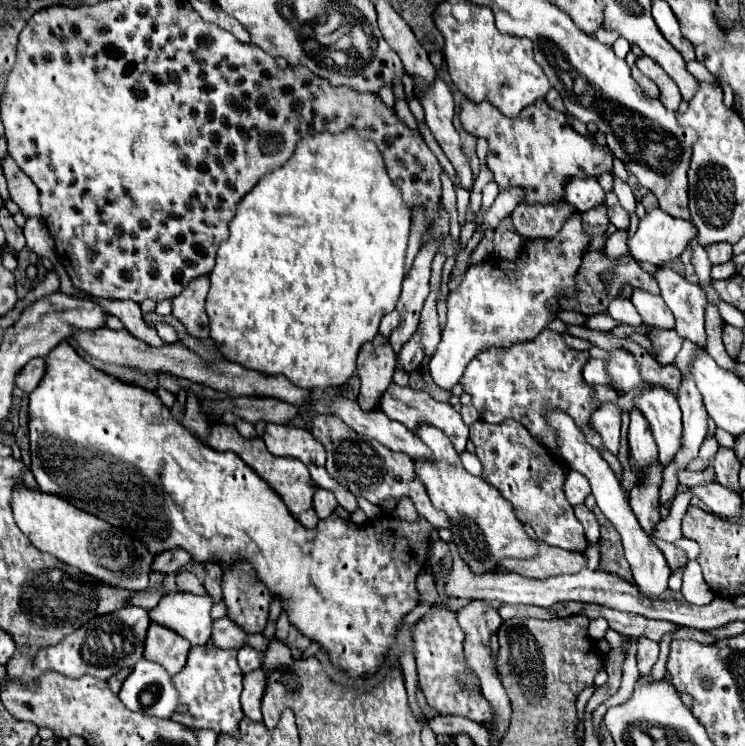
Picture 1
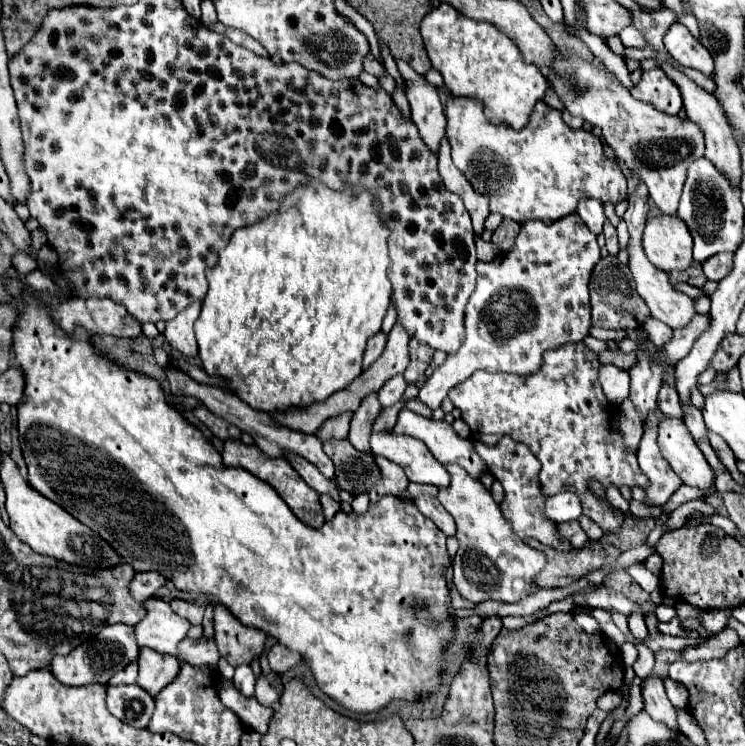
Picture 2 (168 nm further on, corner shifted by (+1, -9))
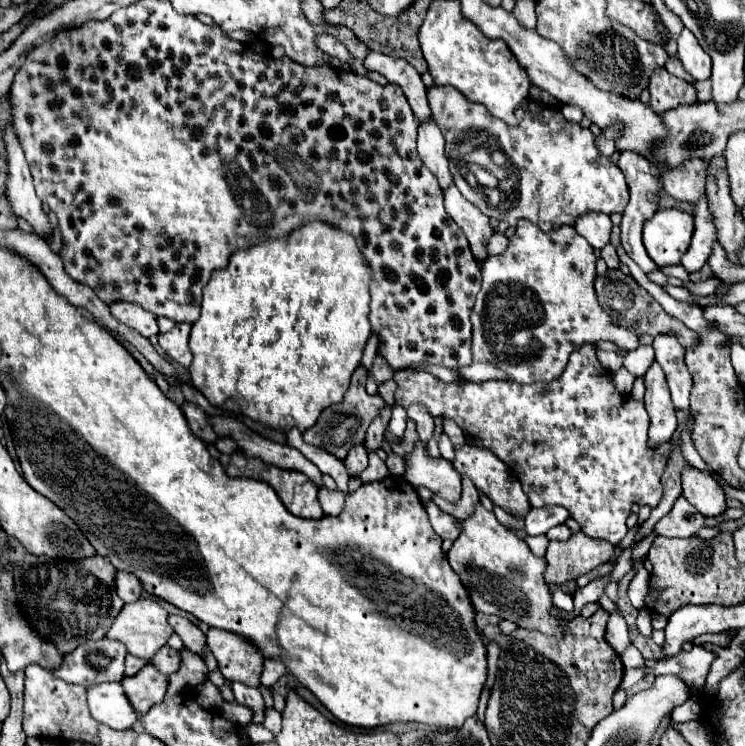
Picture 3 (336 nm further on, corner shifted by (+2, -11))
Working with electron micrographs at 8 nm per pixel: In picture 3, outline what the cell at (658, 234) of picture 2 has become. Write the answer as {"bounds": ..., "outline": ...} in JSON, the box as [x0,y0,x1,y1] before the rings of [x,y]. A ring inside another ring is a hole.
{"bounds":[644,210,694,266],"outline":[[[658,210],[644,224],[644,246],[658,266],[680,264],[682,254],[690,246],[694,232],[694,216],[682,210]]]}

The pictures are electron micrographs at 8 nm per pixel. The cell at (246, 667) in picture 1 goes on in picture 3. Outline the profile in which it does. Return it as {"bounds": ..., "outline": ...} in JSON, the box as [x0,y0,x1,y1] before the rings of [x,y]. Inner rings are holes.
{"bounds":[232,682,266,724],"outline":[[[238,682],[232,684],[232,690],[234,690],[236,702],[242,706],[248,706],[252,710],[252,714],[254,714],[252,724],[262,724],[266,706],[264,706],[264,698],[262,698],[260,690],[258,688],[246,688],[244,684],[238,684]]]}

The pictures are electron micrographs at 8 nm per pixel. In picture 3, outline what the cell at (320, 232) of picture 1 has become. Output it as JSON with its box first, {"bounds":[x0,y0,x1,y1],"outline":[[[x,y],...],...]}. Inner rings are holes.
{"bounds":[188,222,372,432],"outline":[[[310,222],[304,228],[294,230],[294,234],[286,238],[264,242],[248,250],[236,250],[230,258],[230,264],[226,268],[214,270],[210,276],[210,282],[204,286],[202,314],[198,322],[192,324],[192,332],[190,332],[190,350],[194,358],[188,370],[190,370],[192,386],[198,392],[202,392],[214,408],[220,408],[224,412],[232,412],[238,416],[248,416],[250,420],[260,422],[262,426],[274,428],[278,432],[288,432],[292,428],[298,428],[300,432],[304,432],[312,428],[324,408],[342,402],[344,392],[350,386],[350,376],[360,366],[362,350],[366,346],[366,340],[372,334],[370,320],[368,320],[368,308],[370,308],[368,286],[370,286],[370,266],[366,264],[366,260],[362,260],[362,254],[358,252],[358,246],[354,244],[354,238],[346,236],[346,232],[338,232],[330,228],[330,224]]]}

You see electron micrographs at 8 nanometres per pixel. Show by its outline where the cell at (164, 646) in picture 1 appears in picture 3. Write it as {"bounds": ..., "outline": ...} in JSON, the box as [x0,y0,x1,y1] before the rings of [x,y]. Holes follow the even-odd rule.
{"bounds":[122,664,168,716],"outline":[[[146,664],[136,676],[124,678],[122,682],[124,694],[130,700],[132,708],[138,716],[146,714],[154,704],[160,704],[164,700],[168,678],[162,676],[152,664]]]}

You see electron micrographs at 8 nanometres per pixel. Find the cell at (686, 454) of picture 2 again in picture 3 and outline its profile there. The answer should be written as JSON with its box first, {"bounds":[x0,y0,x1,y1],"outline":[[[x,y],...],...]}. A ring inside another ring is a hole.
{"bounds":[682,466,728,516],"outline":[[[692,466],[682,472],[682,490],[682,496],[704,516],[720,516],[728,508],[718,482]]]}

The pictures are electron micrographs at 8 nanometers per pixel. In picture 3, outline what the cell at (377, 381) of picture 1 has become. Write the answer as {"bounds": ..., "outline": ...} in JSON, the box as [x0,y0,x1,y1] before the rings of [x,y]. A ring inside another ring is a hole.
{"bounds":[344,444,368,476],"outline":[[[358,444],[356,448],[352,448],[344,460],[346,464],[346,470],[350,476],[360,476],[360,472],[368,466],[368,454],[366,454],[366,448],[362,444]]]}

